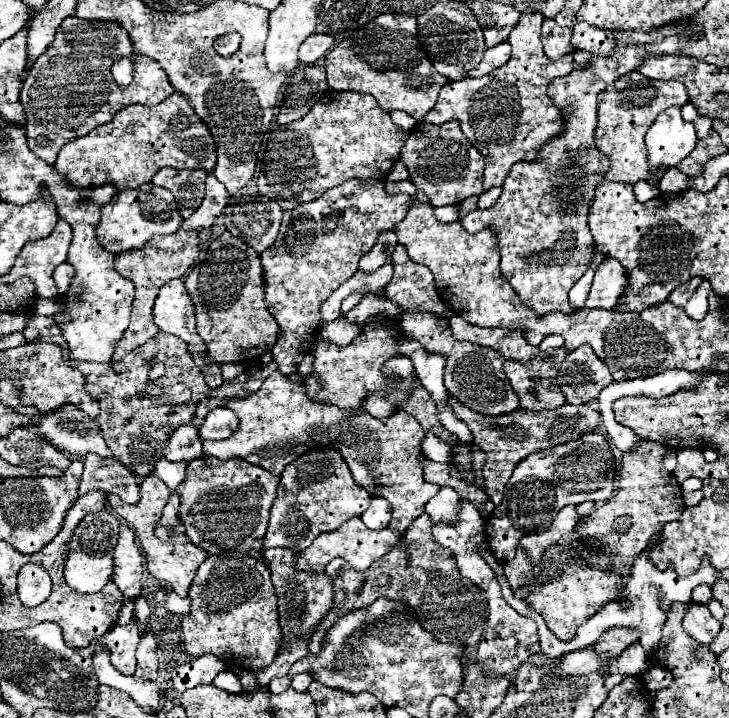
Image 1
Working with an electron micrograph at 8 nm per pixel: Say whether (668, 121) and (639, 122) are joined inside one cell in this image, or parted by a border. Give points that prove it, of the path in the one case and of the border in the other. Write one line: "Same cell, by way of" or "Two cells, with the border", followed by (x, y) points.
Two cells, with the border (647, 181), (649, 171), (647, 149), (644, 141), (647, 130), (655, 123), (661, 112), (667, 111), (667, 108), (680, 107)

